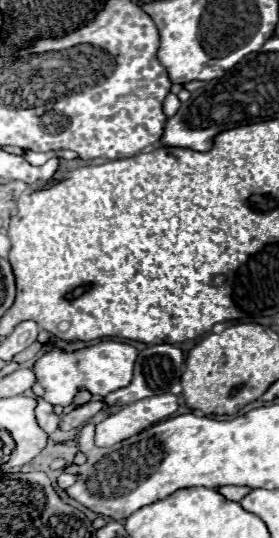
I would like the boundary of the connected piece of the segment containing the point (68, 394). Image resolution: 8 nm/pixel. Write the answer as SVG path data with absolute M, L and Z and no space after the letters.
M106 340L96 346L90 346L88 350L66 354L60 350L50 350L46 356L42 356L36 366L36 378L44 388L44 400L50 404L60 404L60 406L70 406L74 402L74 396L78 390L88 390L92 396L108 396L114 390L120 390L128 386L132 380L132 370L136 362L136 348L128 342L114 342Z

